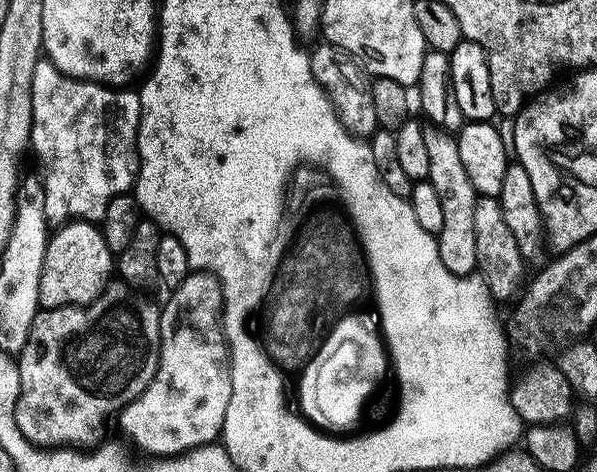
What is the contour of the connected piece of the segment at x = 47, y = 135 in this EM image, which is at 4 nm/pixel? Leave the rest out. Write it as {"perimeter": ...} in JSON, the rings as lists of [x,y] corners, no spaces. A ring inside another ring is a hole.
{"perimeter":[[[49,60],[38,61],[32,71],[30,146],[42,161],[44,212],[51,227],[71,220],[101,223],[111,200],[135,185],[140,118],[141,100],[134,90],[73,78]]]}

